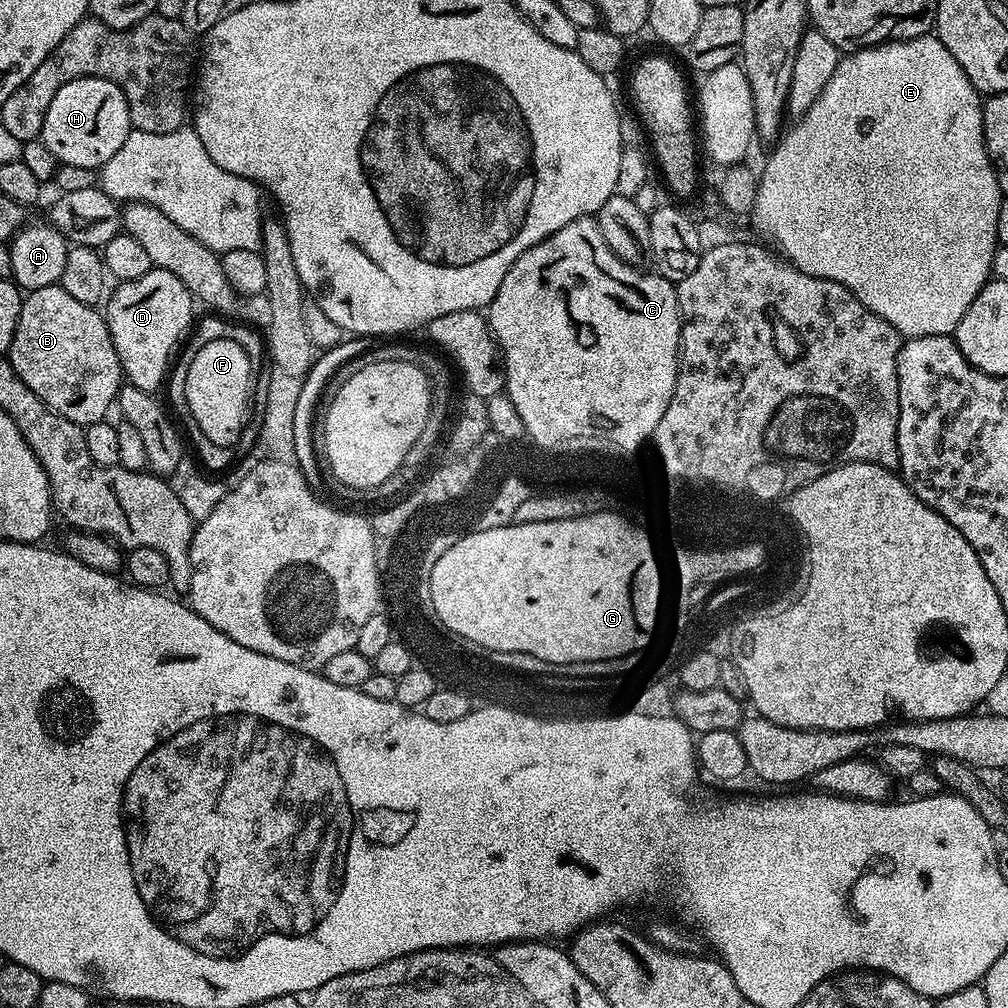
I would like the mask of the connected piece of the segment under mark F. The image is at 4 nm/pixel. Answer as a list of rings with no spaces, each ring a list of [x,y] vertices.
[[[215,340],[206,342],[198,354],[194,354],[194,362],[190,362],[190,370],[186,370],[186,402],[190,406],[190,414],[194,414],[194,422],[202,426],[202,434],[223,448],[232,448],[244,429],[244,422],[250,412],[250,393],[254,388],[252,376],[254,362],[246,354],[246,350],[233,340]]]

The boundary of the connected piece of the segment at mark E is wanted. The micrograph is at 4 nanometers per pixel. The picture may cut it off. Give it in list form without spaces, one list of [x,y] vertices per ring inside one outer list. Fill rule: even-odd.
[[[934,34],[913,40],[890,40],[887,44],[875,44],[873,48],[862,48],[845,55],[810,110],[806,110],[795,121],[796,125],[792,129],[789,127],[779,137],[775,145],[777,148],[769,154],[764,173],[761,171],[758,176],[757,200],[750,220],[756,223],[758,231],[769,232],[780,243],[779,251],[794,267],[814,278],[826,278],[846,286],[846,290],[850,290],[858,302],[862,302],[862,306],[897,328],[901,337],[947,336],[955,333],[958,322],[962,322],[962,314],[970,310],[970,302],[978,298],[992,276],[992,259],[998,247],[998,206],[1002,193],[996,171],[992,169],[992,159],[986,151],[983,109],[981,93],[976,91],[970,78],[966,78],[954,54],[950,54],[950,50],[946,50],[946,46]]]

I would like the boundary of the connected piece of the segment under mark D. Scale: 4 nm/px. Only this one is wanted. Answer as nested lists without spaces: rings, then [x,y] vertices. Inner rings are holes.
[[[151,268],[142,278],[125,280],[115,287],[106,300],[106,319],[123,379],[138,390],[155,393],[156,387],[165,383],[170,361],[193,323],[194,297],[174,274],[161,268]]]

